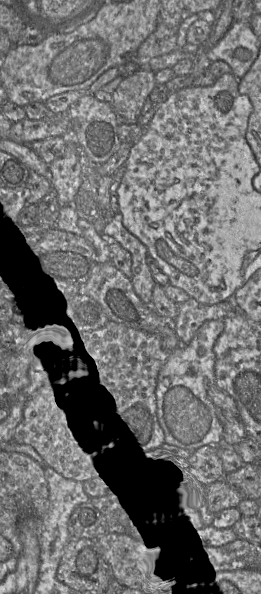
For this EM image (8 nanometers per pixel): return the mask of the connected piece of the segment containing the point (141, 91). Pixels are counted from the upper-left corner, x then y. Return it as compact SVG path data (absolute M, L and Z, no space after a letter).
M139 68L132 75L123 77L112 92L111 106L117 115L121 115L129 123L139 121L145 101L157 85L154 74L147 68Z

